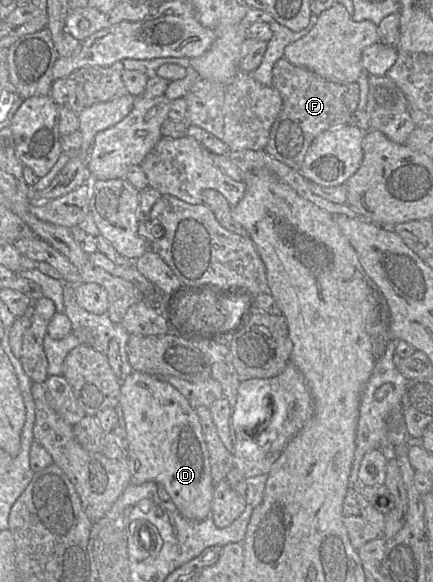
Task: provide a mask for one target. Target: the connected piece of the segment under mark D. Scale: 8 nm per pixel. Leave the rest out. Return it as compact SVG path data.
M134 371L121 381L119 405L128 440L125 456L130 469L130 483L141 485L153 481L162 484L182 516L188 520L201 521L210 516L214 492L210 456L198 415L189 401L170 383L154 375Z

